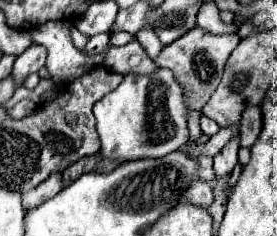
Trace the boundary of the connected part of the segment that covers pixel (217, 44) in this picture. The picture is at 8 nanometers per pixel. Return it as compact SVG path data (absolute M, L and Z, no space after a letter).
M196 27L194 31L174 41L174 45L164 47L156 59L156 65L174 71L176 81L184 89L184 103L188 105L188 109L200 111L202 105L206 105L206 101L212 97L212 93L220 85L224 63L238 43L240 43L240 37L236 33L234 35L210 35L208 31Z

